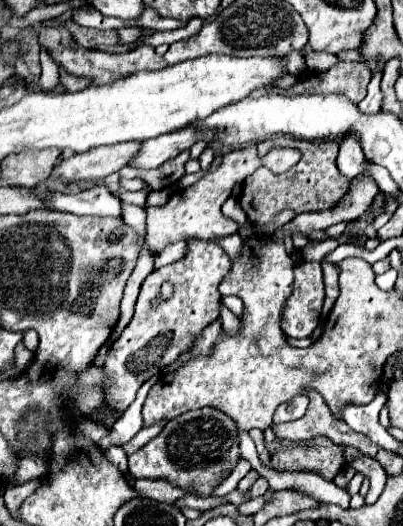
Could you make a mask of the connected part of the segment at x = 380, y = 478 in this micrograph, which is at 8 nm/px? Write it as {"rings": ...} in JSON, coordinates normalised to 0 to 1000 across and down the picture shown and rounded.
{"rings":[[[873,848],[854,852],[854,867],[864,875],[864,886],[873,886],[883,897],[903,901],[918,913],[918,935],[908,943],[908,958],[928,958],[938,951],[938,943],[948,939],[953,924],[958,924],[958,897],[953,897],[953,890],[933,875],[903,867],[898,859],[888,859]]]}

